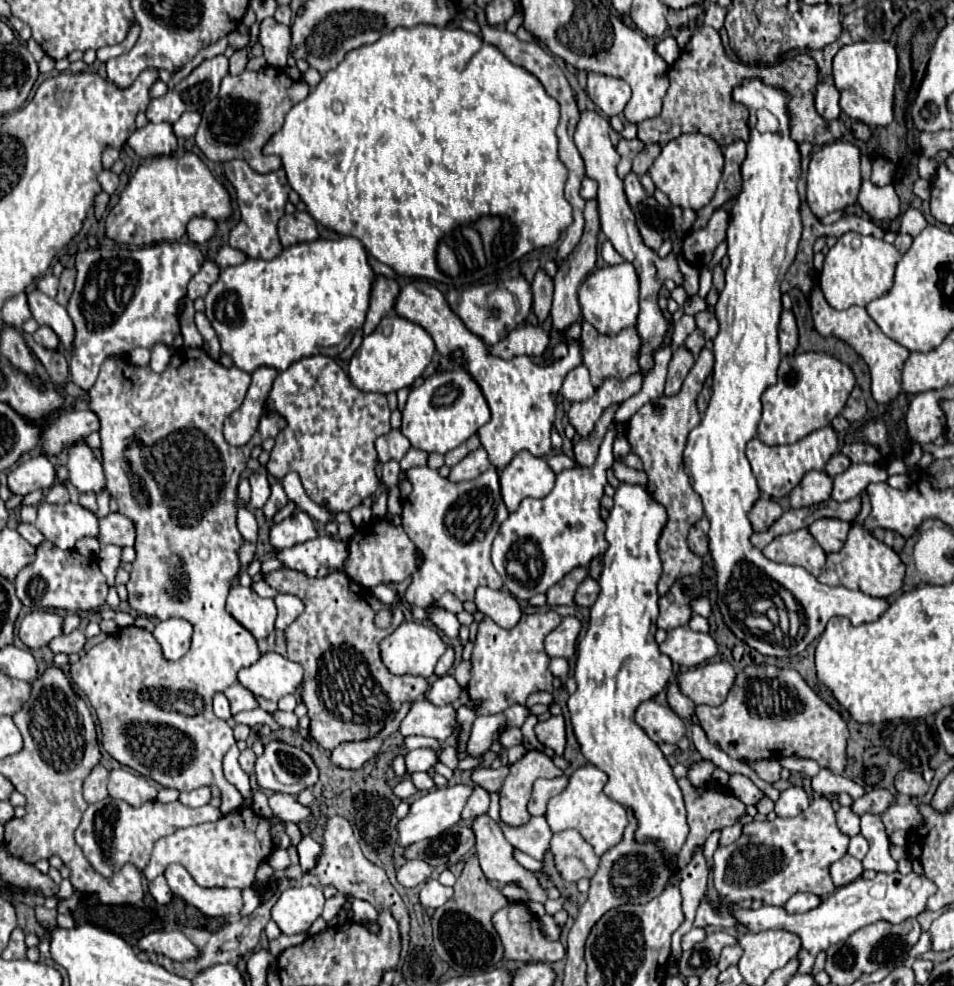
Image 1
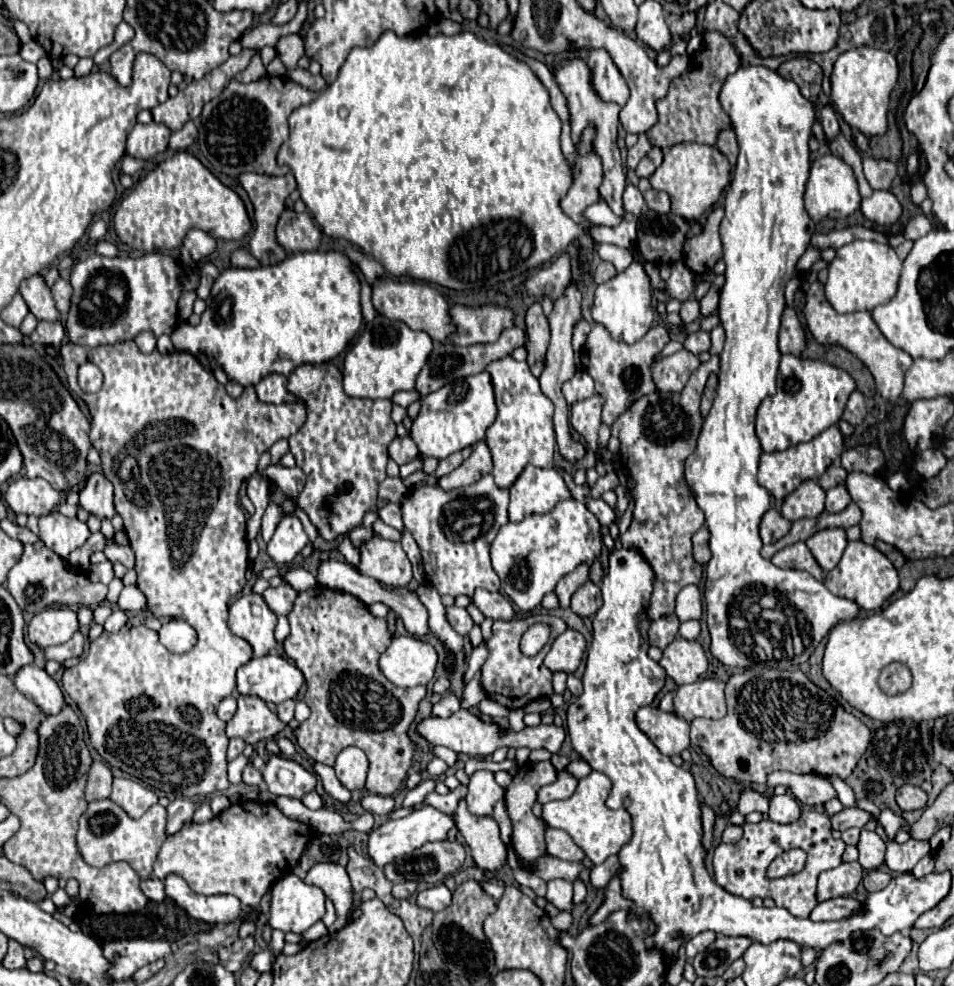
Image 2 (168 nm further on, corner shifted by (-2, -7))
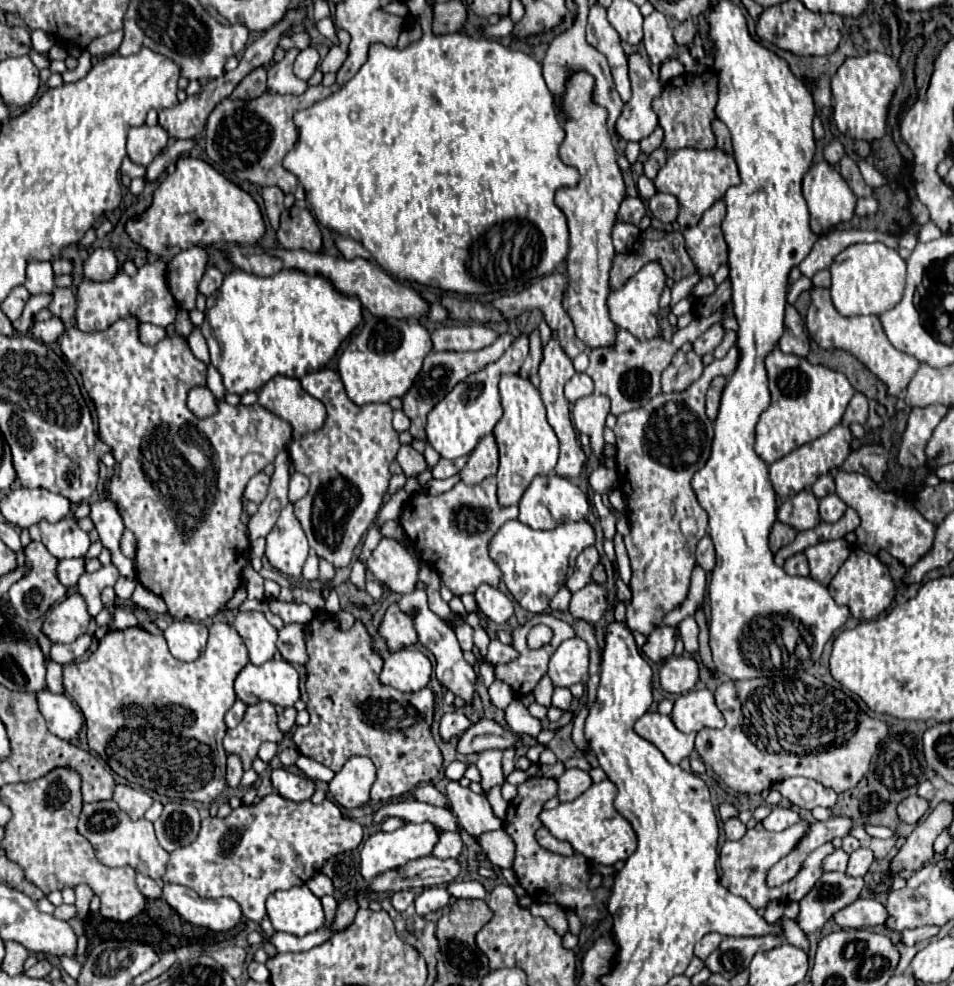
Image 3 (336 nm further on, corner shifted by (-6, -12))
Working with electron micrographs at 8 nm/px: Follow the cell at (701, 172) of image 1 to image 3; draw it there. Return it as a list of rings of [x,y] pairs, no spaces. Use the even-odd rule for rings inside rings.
[[[681,148],[667,156],[667,164],[659,170],[653,182],[659,192],[669,192],[679,200],[677,222],[683,228],[683,222],[685,226],[695,226],[703,216],[703,212],[725,196],[727,188],[739,184],[739,170],[735,158],[719,148],[711,148],[711,150]]]

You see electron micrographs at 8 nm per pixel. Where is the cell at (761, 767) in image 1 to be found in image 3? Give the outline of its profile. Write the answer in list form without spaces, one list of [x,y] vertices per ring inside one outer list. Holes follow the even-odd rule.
[[[787,778],[775,784],[773,790],[779,790],[783,798],[789,798],[795,806],[805,810],[811,810],[815,806],[831,808],[837,802],[837,794],[831,788],[825,788],[823,784],[809,778]]]

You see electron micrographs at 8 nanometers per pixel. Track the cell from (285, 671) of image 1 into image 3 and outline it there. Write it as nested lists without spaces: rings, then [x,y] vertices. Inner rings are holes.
[[[269,660],[261,666],[255,664],[247,664],[235,680],[235,694],[239,700],[243,700],[245,704],[257,704],[261,700],[267,700],[275,706],[293,706],[299,700],[299,674],[297,670],[287,662],[287,660]]]

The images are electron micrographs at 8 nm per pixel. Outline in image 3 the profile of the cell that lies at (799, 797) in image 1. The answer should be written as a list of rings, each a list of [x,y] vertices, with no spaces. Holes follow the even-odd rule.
[[[775,806],[773,812],[761,822],[767,830],[773,830],[773,832],[781,832],[793,824],[797,824],[801,818],[797,812],[789,810],[789,808],[781,808],[781,806]]]

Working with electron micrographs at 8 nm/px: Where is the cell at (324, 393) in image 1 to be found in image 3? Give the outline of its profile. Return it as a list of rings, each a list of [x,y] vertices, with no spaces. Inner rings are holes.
[[[325,368],[307,374],[301,378],[301,386],[325,404],[327,420],[321,430],[289,446],[291,464],[311,480],[307,496],[293,504],[295,518],[299,518],[309,548],[335,568],[345,568],[353,562],[357,544],[375,522],[383,504],[391,480],[389,464],[401,446],[399,434],[391,426],[393,410],[389,404],[353,404],[339,374],[333,370]]]

